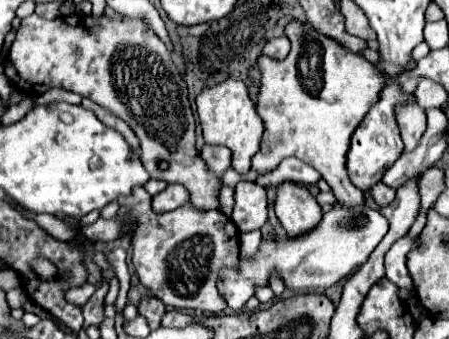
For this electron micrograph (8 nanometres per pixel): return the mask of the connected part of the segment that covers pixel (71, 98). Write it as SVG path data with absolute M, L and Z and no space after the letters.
M53 88L47 90L45 94L41 94L39 98L35 98L35 104L51 104L51 102L67 102L67 104L81 104L81 96L61 90L61 88Z

